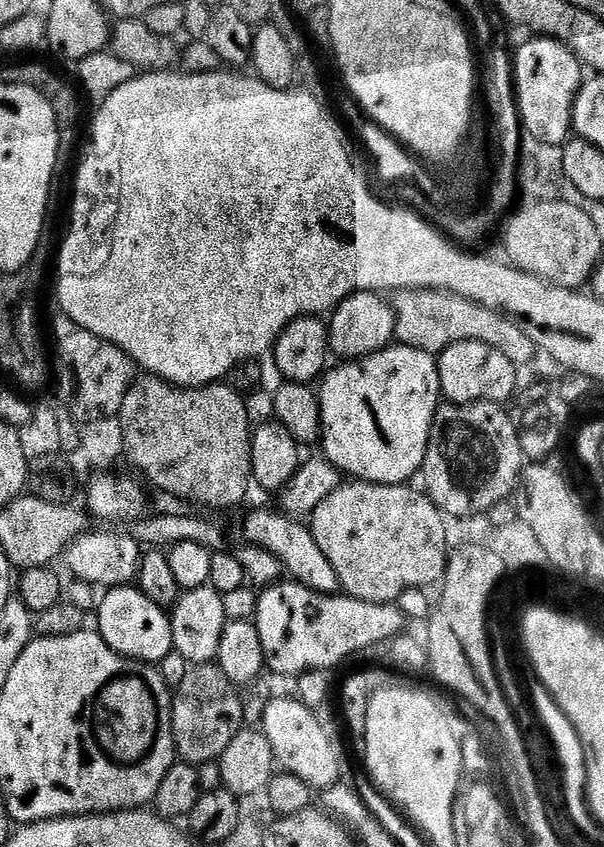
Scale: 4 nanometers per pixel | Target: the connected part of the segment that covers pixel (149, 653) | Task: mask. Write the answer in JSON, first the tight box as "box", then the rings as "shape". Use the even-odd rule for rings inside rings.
{"box":[98,587,173,666],"shape":[[[139,587],[109,588],[103,596],[98,631],[101,638],[115,652],[127,656],[129,660],[138,660],[149,666],[155,665],[155,660],[164,660],[168,655],[173,655],[169,613],[155,605]]]}

